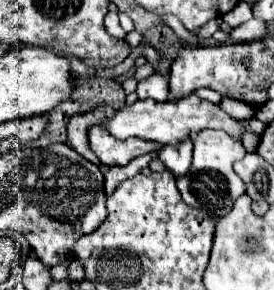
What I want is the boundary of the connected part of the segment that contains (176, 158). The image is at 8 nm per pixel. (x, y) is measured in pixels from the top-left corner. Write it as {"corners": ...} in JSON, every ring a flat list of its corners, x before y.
{"corners":[[184,140,178,146,164,146,158,152,158,158,164,162,166,170,170,170,176,178,184,176,192,162,192,140]]}

